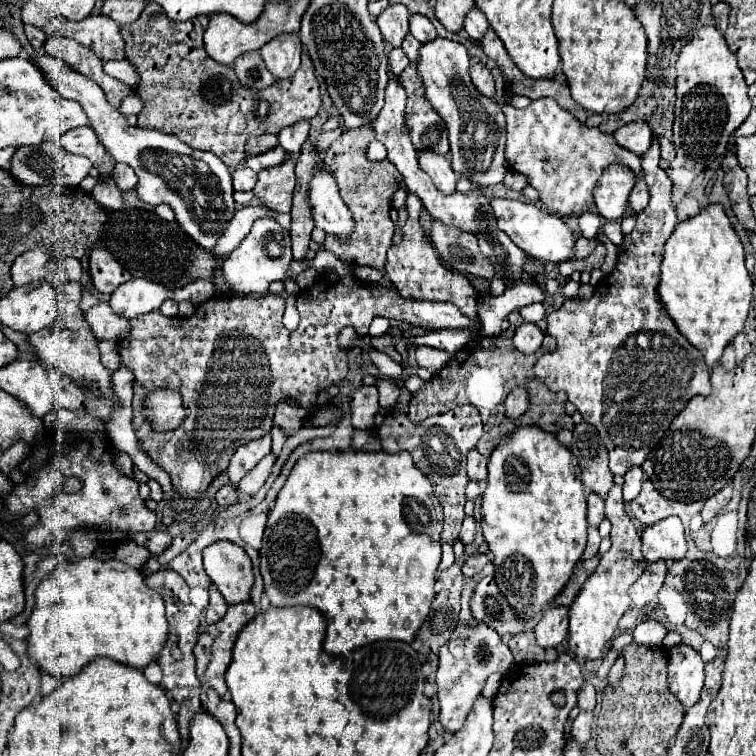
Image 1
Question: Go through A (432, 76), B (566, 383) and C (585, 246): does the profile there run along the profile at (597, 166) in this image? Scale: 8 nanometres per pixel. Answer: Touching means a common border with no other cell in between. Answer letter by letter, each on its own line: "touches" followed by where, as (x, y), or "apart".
A: touches (505, 136)
B: touches (641, 165)
C: apart

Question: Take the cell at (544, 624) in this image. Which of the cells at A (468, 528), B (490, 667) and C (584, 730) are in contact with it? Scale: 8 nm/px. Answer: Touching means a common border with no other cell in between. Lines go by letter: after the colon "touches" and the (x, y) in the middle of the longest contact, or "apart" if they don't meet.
A: apart
B: apart
C: apart

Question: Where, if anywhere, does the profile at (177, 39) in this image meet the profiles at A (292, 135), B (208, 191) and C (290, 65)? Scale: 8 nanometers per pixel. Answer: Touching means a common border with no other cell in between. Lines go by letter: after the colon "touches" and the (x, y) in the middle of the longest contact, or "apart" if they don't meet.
A: touches (293, 124)
B: touches (188, 144)
C: touches (295, 72)

